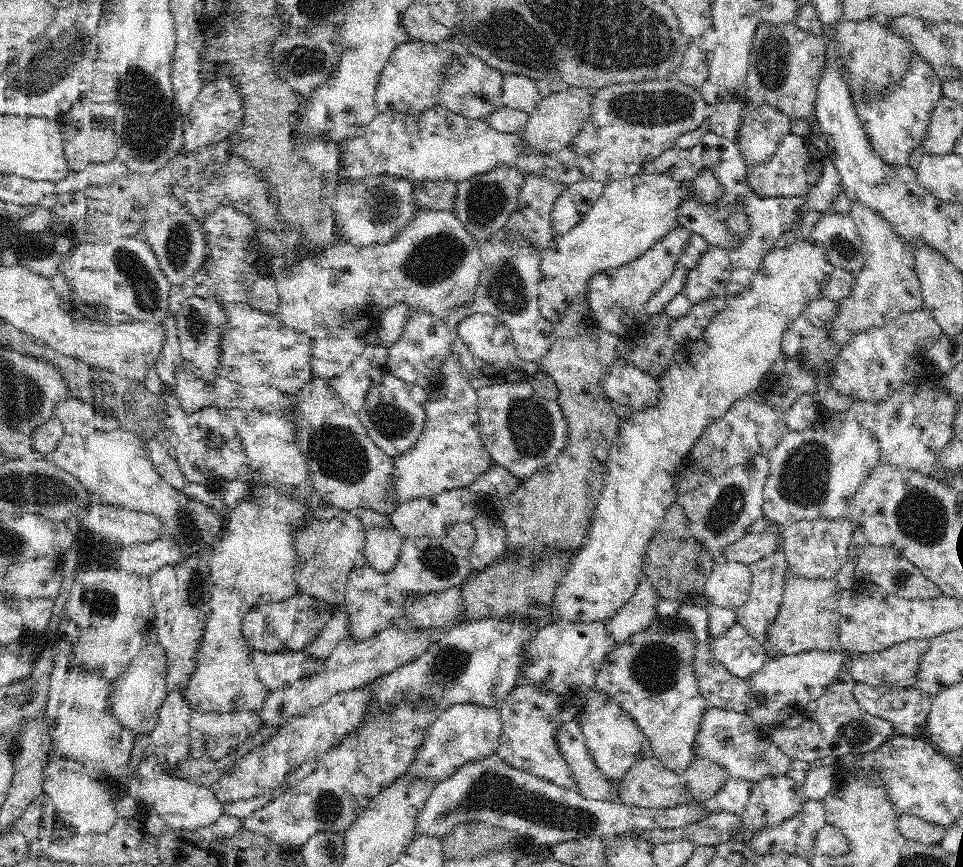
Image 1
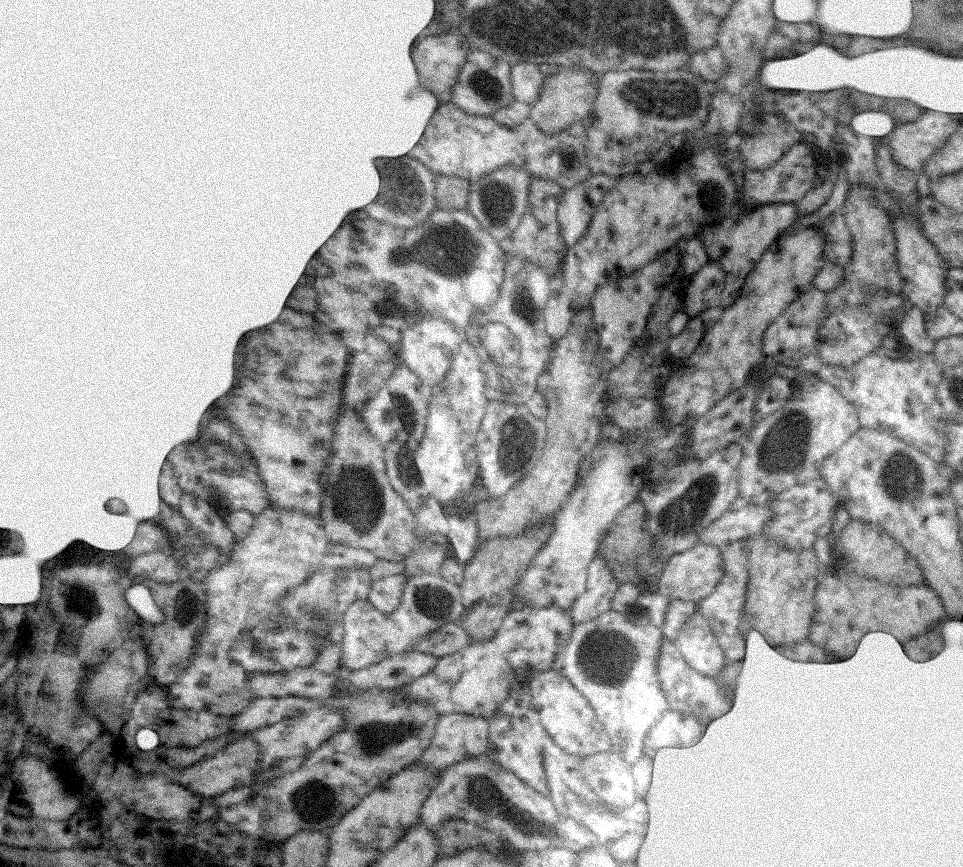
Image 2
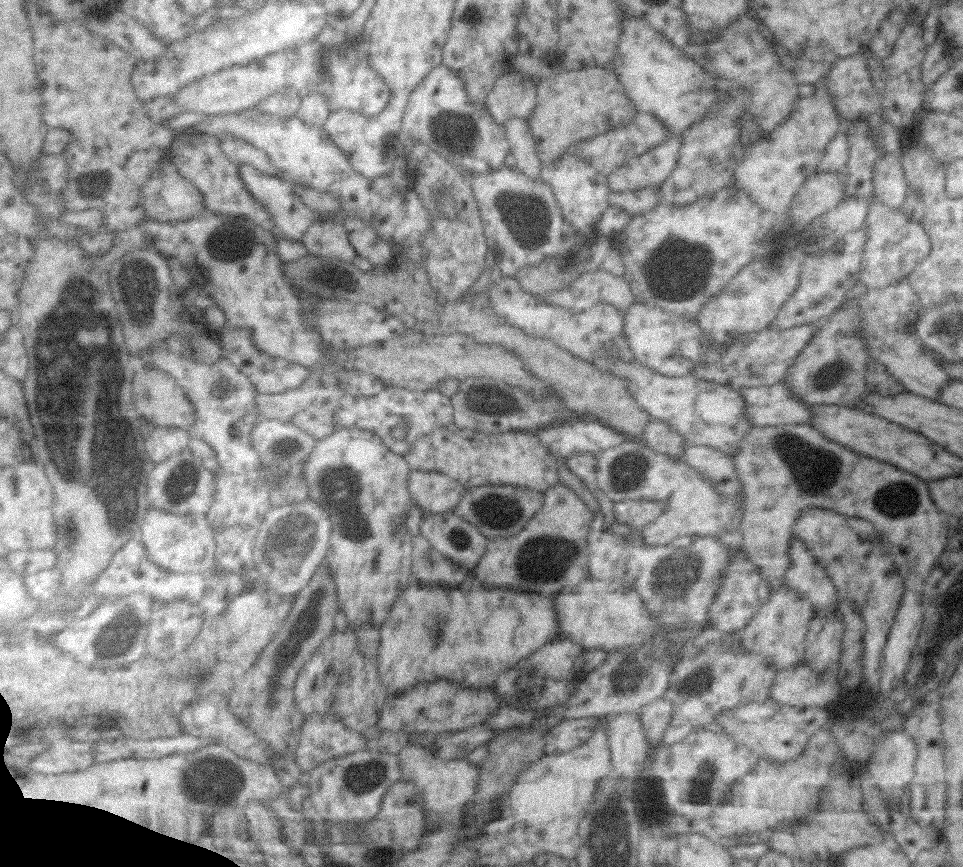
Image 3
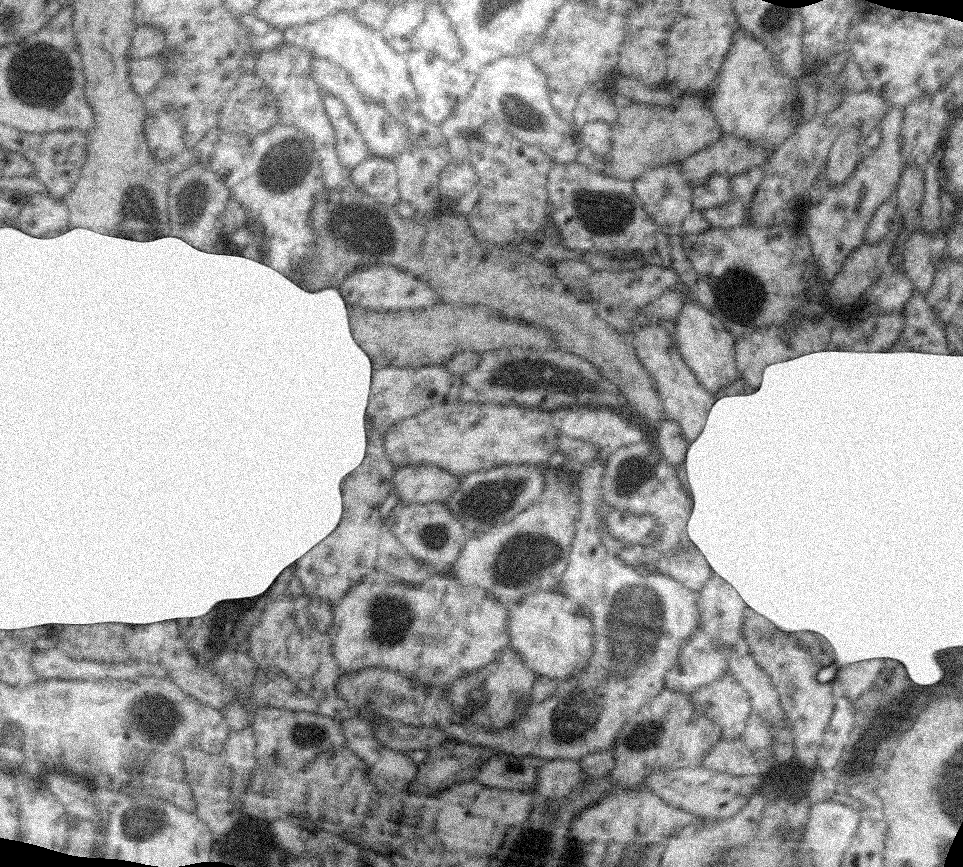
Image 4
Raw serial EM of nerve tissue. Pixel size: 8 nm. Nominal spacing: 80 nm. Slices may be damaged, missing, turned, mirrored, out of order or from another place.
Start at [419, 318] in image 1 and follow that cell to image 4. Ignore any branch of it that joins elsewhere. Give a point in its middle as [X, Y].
[425, 485]

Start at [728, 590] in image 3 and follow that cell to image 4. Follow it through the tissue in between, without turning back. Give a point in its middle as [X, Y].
[705, 658]

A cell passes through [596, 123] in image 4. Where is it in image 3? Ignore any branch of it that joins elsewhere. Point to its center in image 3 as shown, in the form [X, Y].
[518, 133]

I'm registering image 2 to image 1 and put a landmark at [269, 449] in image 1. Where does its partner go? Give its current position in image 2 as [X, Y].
[282, 474]

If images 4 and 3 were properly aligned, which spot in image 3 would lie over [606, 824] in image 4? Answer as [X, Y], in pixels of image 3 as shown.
[678, 762]

